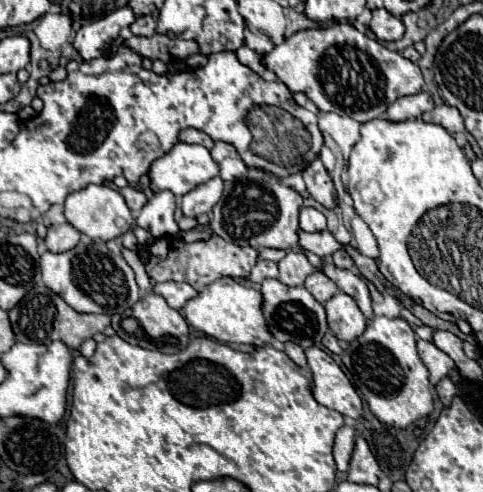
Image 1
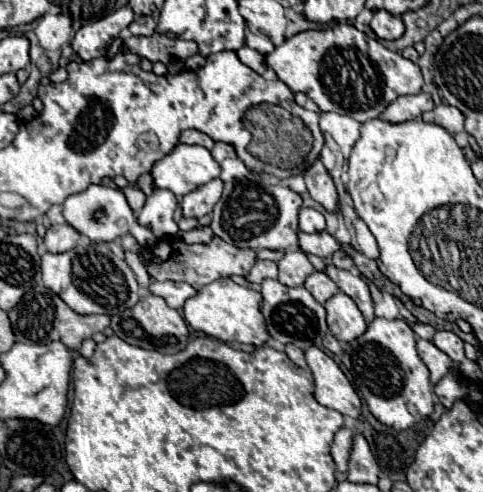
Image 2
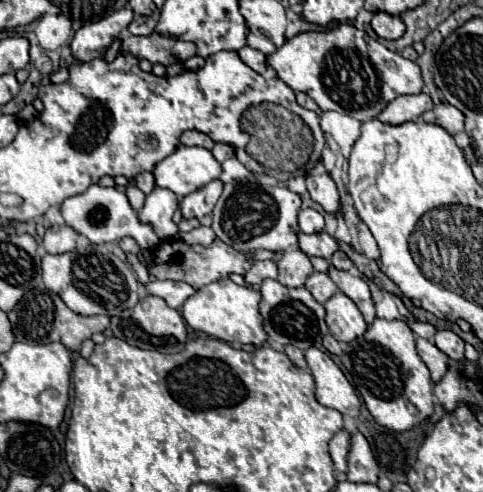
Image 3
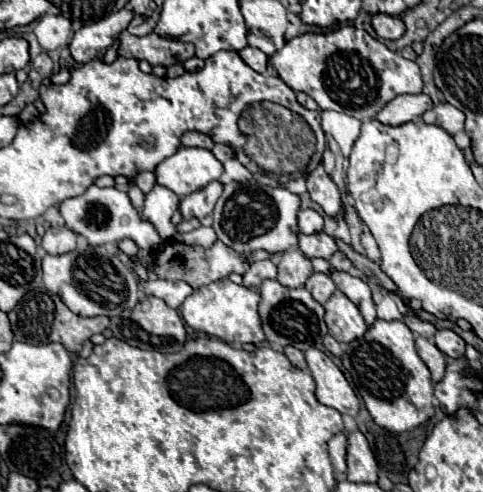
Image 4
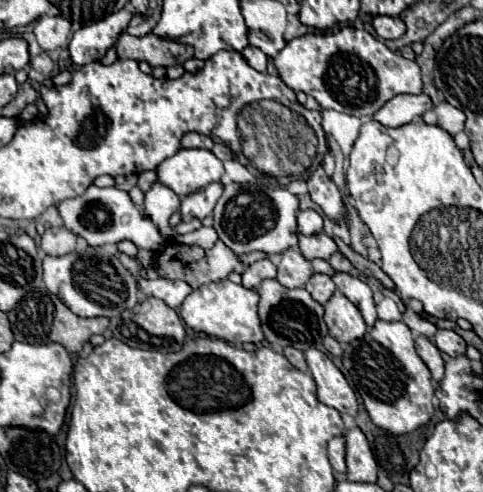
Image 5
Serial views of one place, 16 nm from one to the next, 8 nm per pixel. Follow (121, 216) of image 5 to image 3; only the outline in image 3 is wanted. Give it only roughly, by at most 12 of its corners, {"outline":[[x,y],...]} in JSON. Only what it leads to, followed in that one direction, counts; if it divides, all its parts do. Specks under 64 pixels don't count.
{"outline":[[92,184],[62,204],[70,228],[92,244],[132,236],[156,248],[118,188]]}

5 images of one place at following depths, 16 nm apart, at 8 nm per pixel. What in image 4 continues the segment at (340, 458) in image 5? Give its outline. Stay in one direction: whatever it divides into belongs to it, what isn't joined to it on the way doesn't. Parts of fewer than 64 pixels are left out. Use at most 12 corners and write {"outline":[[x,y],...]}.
{"outline":[[348,432],[328,442],[334,468],[346,472]]}

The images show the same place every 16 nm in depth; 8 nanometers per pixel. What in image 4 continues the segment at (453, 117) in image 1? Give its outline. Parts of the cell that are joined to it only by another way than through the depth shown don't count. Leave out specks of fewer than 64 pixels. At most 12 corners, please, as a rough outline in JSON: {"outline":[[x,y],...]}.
{"outline":[[446,104],[434,106],[422,118],[442,126],[452,136],[464,130],[464,114]]}

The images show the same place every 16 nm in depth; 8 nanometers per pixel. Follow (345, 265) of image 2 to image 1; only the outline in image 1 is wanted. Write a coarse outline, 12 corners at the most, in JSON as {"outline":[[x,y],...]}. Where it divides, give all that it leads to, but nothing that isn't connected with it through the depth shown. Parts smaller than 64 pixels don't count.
{"outline":[[344,248],[332,256],[338,268],[354,268],[352,258]]}

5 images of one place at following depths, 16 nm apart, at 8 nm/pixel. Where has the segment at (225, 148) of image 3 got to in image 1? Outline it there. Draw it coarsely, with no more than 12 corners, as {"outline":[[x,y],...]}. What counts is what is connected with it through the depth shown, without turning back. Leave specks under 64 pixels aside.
{"outline":[[216,142],[212,158],[238,158],[238,150],[228,142]]}

